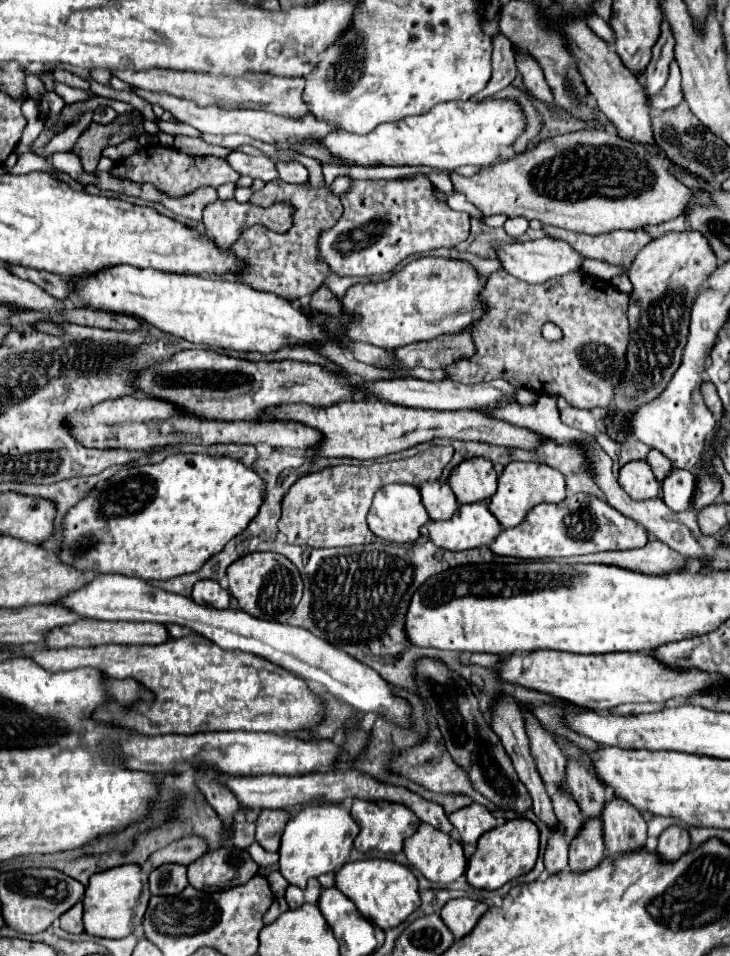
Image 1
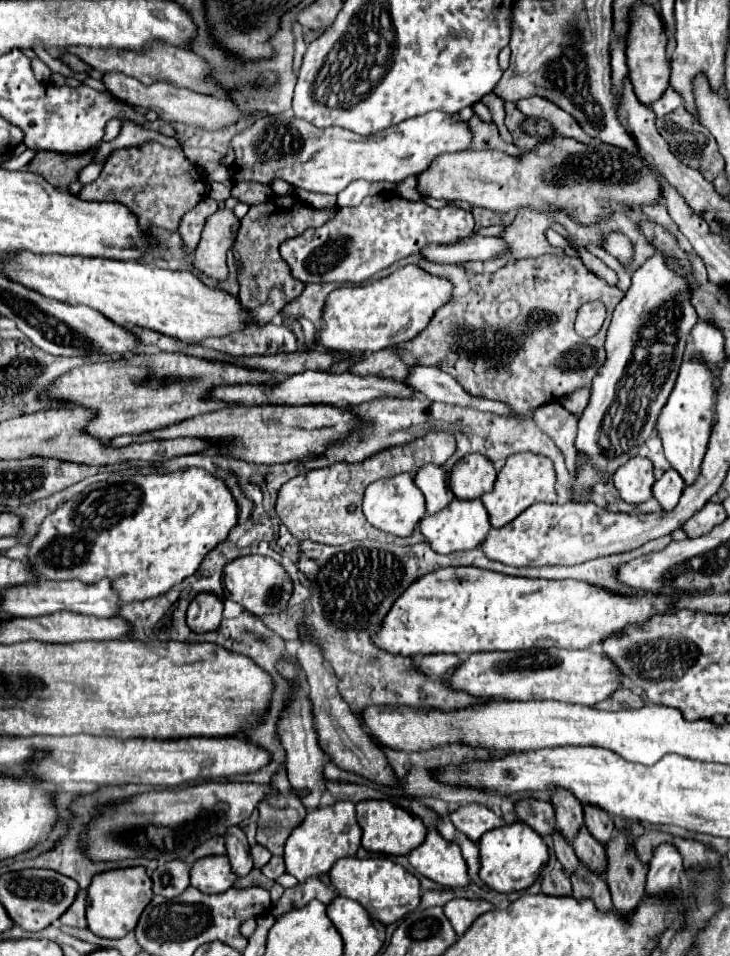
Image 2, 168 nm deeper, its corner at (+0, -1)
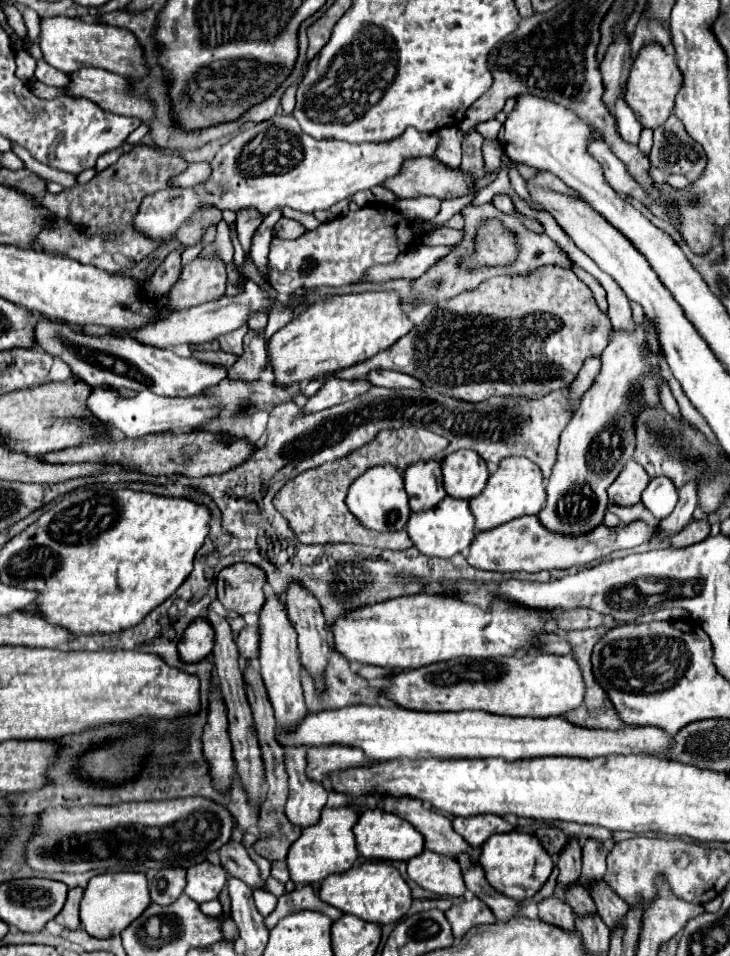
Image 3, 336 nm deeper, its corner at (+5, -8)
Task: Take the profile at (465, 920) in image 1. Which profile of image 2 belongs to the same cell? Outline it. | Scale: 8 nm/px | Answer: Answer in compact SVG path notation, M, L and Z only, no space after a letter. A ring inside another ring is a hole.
M453 899L453 901L449 901L443 909L445 909L445 915L447 915L447 919L451 921L455 933L461 937L461 935L469 929L469 925L471 925L479 915L491 911L493 905L487 903L487 901L483 901L483 903L473 903L471 899Z

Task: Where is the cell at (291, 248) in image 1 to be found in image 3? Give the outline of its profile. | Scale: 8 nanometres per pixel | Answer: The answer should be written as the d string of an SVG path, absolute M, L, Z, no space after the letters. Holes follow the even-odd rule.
M248 330L244 338L244 354L230 368L228 378L252 382L260 378L264 368L266 368L266 342L260 336L256 336L252 330Z

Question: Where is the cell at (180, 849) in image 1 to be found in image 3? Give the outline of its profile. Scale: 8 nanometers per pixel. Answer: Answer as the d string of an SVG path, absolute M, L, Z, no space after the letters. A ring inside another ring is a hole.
M236 842L224 844L224 848L220 848L220 860L222 860L224 870L230 876L244 880L252 890L256 890L256 888L268 890L266 882L260 878L258 866L252 862L252 858L248 856L248 852L242 844L236 844Z

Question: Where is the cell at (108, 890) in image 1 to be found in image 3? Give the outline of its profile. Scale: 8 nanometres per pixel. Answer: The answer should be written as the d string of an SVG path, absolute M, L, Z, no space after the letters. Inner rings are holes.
M114 872L94 876L84 892L80 904L80 920L86 932L94 938L108 938L120 934L150 906L148 880L142 872Z

